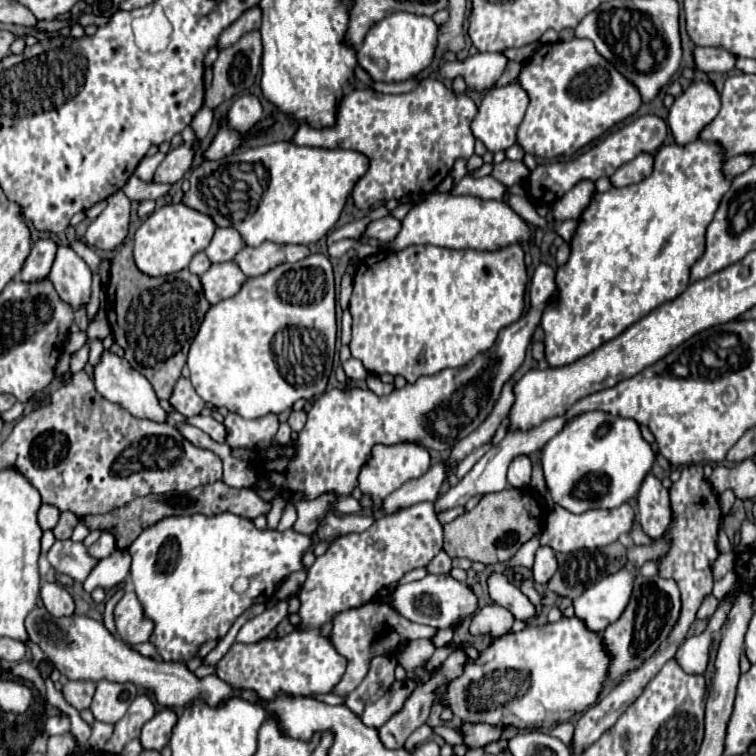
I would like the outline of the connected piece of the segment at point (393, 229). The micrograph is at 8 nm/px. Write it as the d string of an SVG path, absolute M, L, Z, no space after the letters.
M393 215L381 217L381 219L371 221L365 227L363 239L377 239L379 243L385 243L385 241L391 241L399 233L399 227L401 227L401 223Z

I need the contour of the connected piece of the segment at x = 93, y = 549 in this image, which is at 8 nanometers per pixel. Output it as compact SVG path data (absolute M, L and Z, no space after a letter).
M101 533L101 537L89 547L89 555L95 559L103 559L103 557L109 557L115 549L117 549L115 537L111 533Z

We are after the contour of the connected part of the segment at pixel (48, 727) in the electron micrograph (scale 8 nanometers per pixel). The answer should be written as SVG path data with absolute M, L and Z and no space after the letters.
M59 713L59 715L55 715L55 717L49 717L49 719L45 721L45 731L47 731L47 735L65 735L65 733L69 733L69 727L71 727L69 717L63 715L63 713Z

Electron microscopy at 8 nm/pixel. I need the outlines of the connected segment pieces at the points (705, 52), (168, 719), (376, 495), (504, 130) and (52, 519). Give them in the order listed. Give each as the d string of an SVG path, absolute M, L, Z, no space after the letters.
M697 47L695 65L703 73L729 73L735 69L737 57L723 47Z
M171 709L159 711L151 721L145 723L141 731L141 745L143 749L157 749L161 751L165 745L169 745L171 729L177 723L177 715Z
M397 443L391 447L375 445L373 453L371 453L371 461L359 473L359 489L371 497L373 513L379 513L381 505L385 503L385 497L389 497L389 493L397 491L407 481L425 475L429 467L431 467L429 451L421 445L415 445L415 443Z
M517 83L491 89L483 97L483 101L479 105L479 111L477 111L477 115L475 115L473 123L471 123L473 137L479 139L479 141L483 141L483 145L491 153L509 149L511 145L515 145L515 133L517 133L519 123L523 121L523 115L525 115L527 105L529 105L529 97L527 97L527 93Z
M43 505L39 509L39 525L43 531L47 529L53 529L57 525L57 519L59 519L59 509L57 507L51 507L51 505Z

